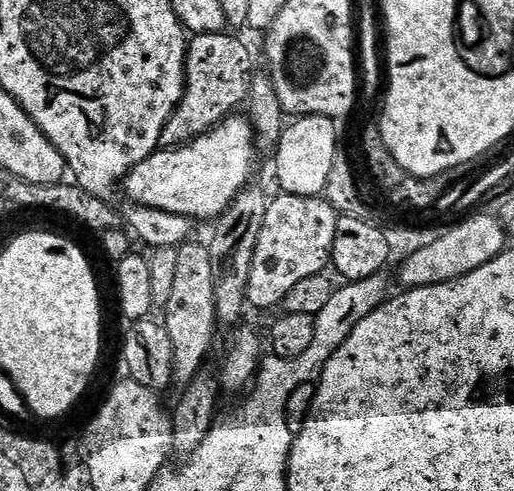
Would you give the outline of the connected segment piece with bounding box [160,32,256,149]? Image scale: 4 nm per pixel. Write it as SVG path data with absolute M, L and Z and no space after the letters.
M228 32L197 33L190 41L185 64L184 96L174 115L163 127L161 147L180 147L201 134L209 132L221 121L240 110L249 99L251 84L256 73L254 58L249 48Z

